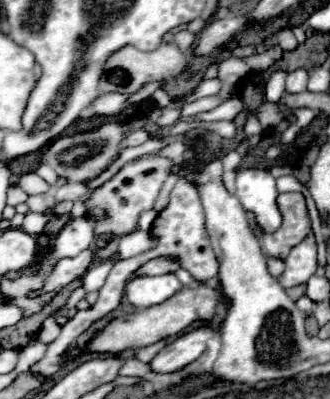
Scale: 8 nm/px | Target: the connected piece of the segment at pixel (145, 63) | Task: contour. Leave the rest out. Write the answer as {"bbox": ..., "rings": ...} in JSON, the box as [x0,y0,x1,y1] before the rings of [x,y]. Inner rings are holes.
{"bbox":[99,33,187,93],"rings":[[[167,33],[161,41],[161,45],[155,51],[139,51],[133,45],[125,45],[123,49],[111,53],[111,57],[105,63],[105,73],[99,81],[99,87],[103,93],[109,91],[121,91],[121,93],[135,93],[143,83],[159,81],[165,77],[175,77],[187,69],[187,57],[179,51],[179,47],[173,41],[173,33]]]}

